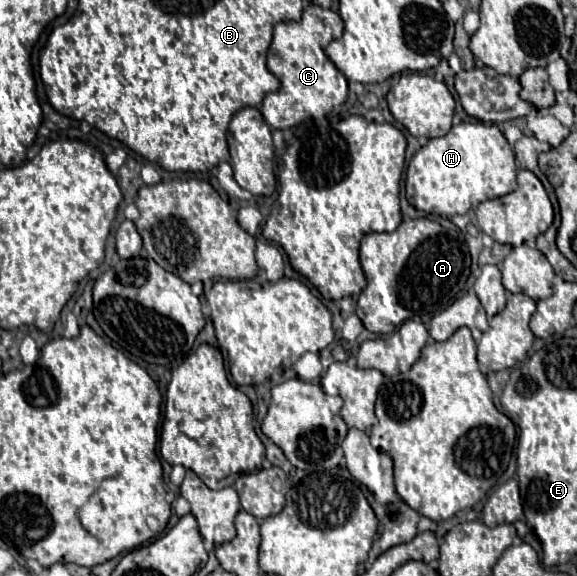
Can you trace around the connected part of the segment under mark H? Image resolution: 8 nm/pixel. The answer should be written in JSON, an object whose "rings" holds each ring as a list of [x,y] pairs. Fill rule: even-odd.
{"rings":[[[463,122],[417,150],[407,168],[407,200],[421,212],[451,218],[465,214],[479,202],[513,192],[517,188],[515,174],[513,148],[497,124]]]}

